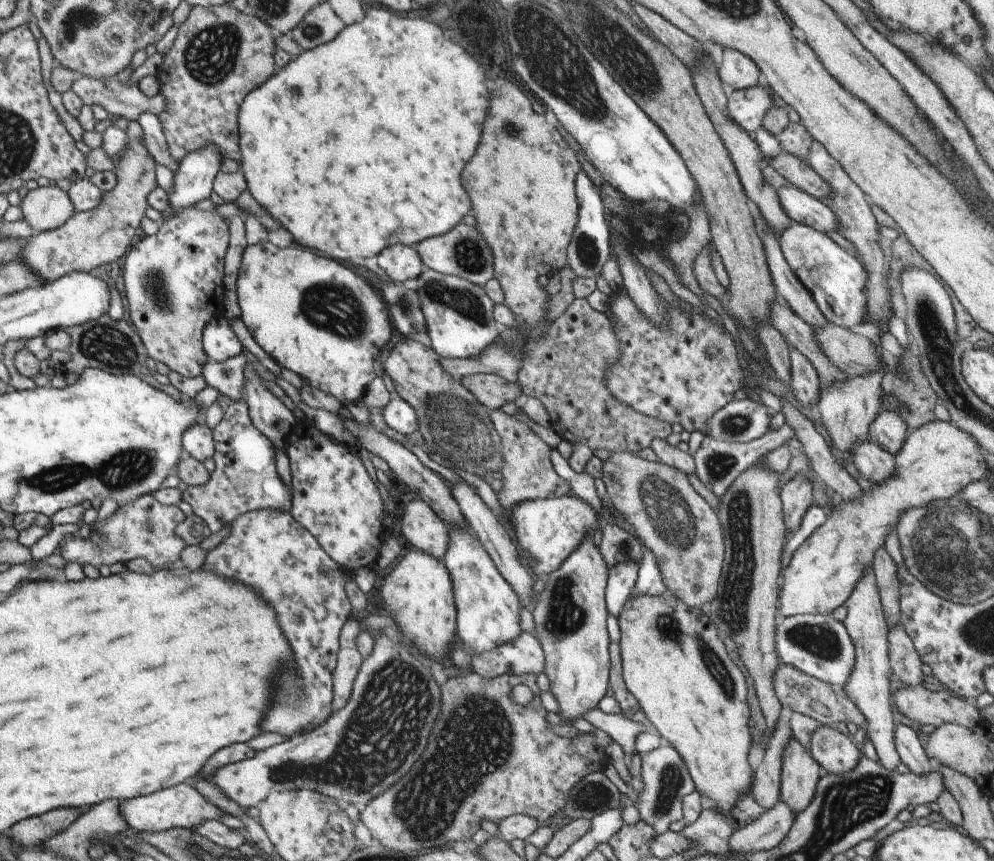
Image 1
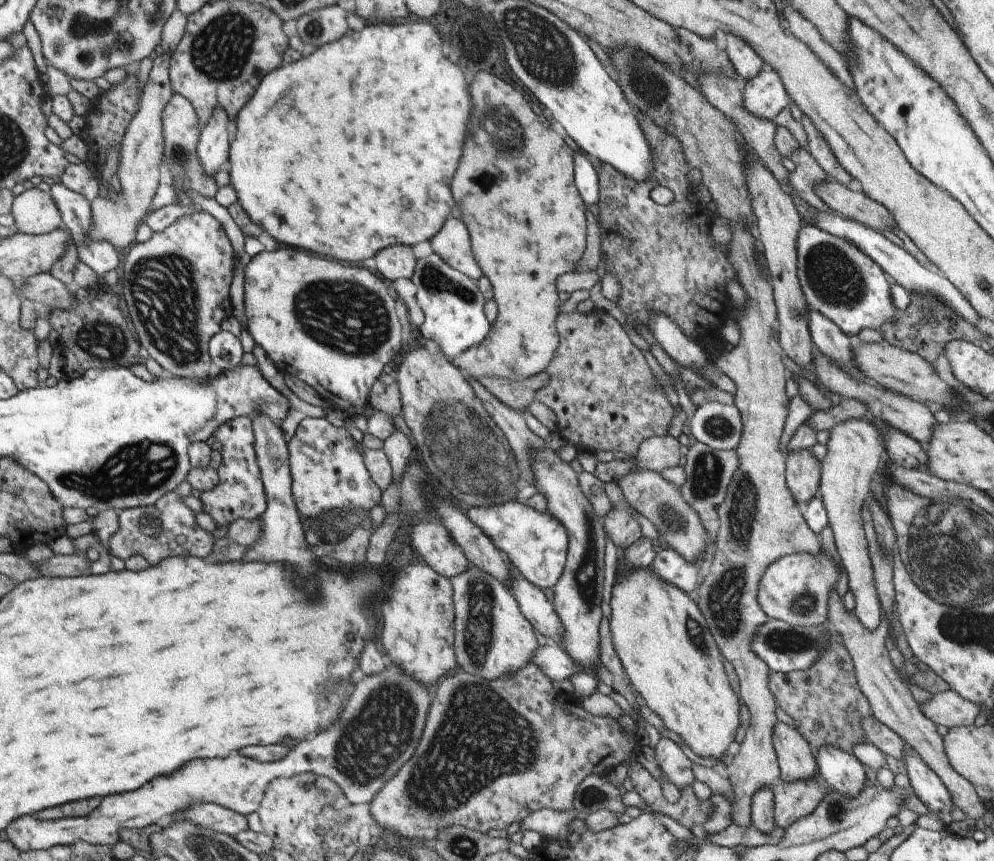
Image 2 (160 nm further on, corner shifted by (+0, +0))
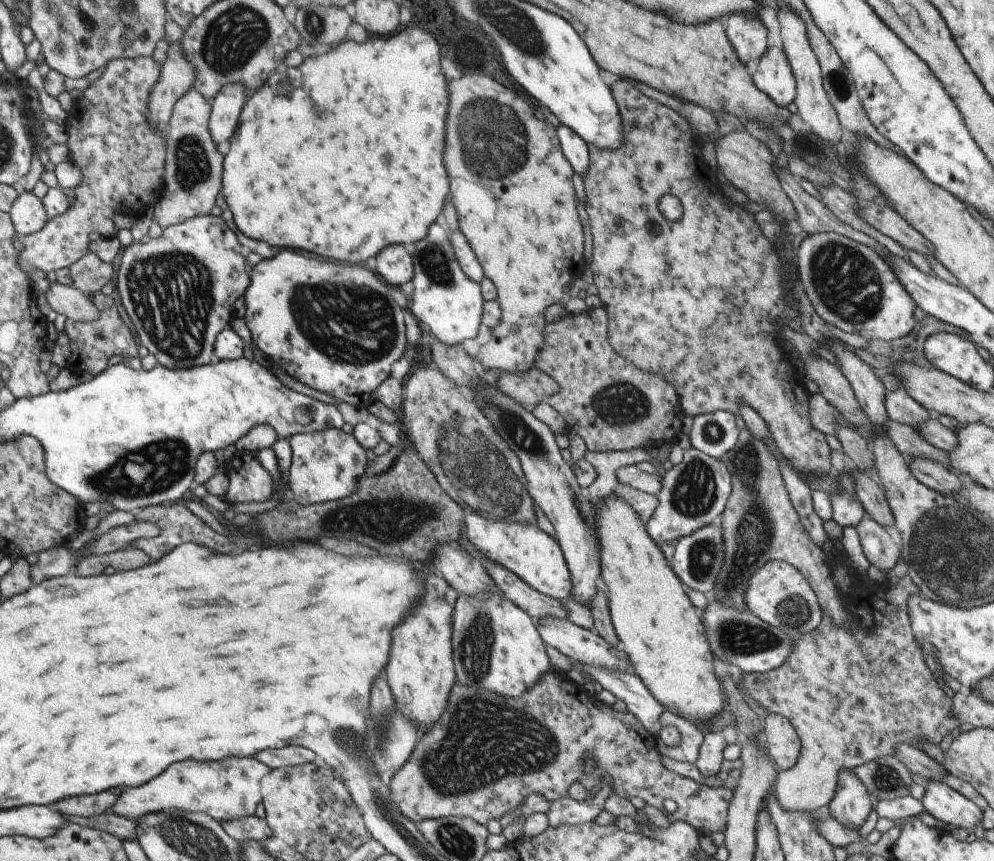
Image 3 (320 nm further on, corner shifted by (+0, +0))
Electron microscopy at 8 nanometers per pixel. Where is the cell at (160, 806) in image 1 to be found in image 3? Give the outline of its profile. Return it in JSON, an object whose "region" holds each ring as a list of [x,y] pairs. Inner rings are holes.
{"region":[[[254,815],[246,818],[221,819],[219,824],[230,838],[237,840],[239,843],[245,842],[245,840],[263,842],[265,838],[272,836],[265,820]]]}

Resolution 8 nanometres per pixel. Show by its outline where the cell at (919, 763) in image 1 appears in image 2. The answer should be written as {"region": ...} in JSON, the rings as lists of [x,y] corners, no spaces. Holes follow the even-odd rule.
{"region":[[[911,748],[904,751],[904,767],[907,770],[907,778],[911,792],[931,812],[949,813],[952,808],[952,800],[941,779],[920,759],[911,754]]]}

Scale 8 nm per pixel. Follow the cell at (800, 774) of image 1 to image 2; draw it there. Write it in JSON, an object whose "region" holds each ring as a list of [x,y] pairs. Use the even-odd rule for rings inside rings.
{"region":[[[777,721],[771,733],[779,778],[783,782],[808,779],[817,774],[814,750],[791,725]]]}

